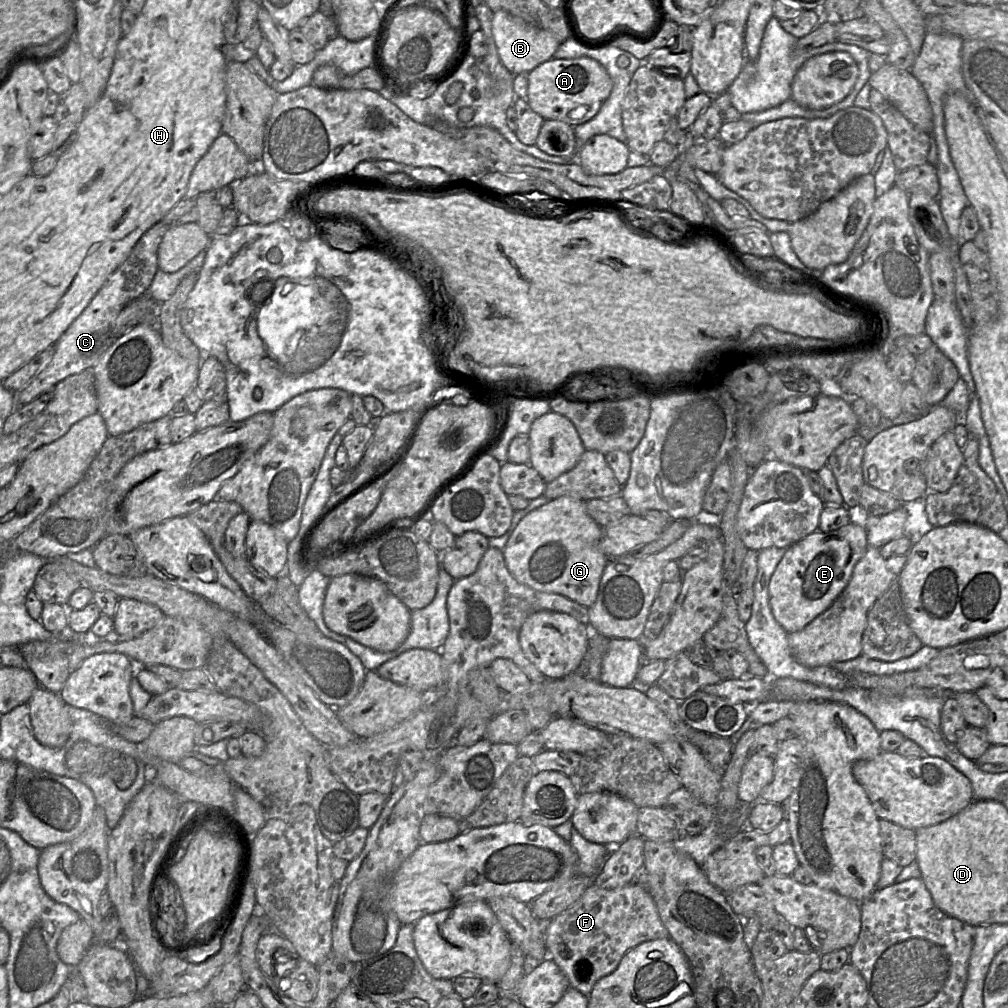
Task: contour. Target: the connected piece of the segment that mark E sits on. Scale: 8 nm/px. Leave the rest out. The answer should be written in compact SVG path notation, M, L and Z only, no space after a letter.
M851 522L831 532L817 530L786 549L769 581L769 604L775 620L788 634L802 630L831 606L868 546L864 526Z

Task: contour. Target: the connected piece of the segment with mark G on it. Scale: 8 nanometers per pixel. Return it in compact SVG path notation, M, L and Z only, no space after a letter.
M561 496L529 512L510 535L503 556L508 571L518 582L535 590L563 595L590 608L597 598L600 579L610 559L600 549L602 527L587 514L585 502Z

